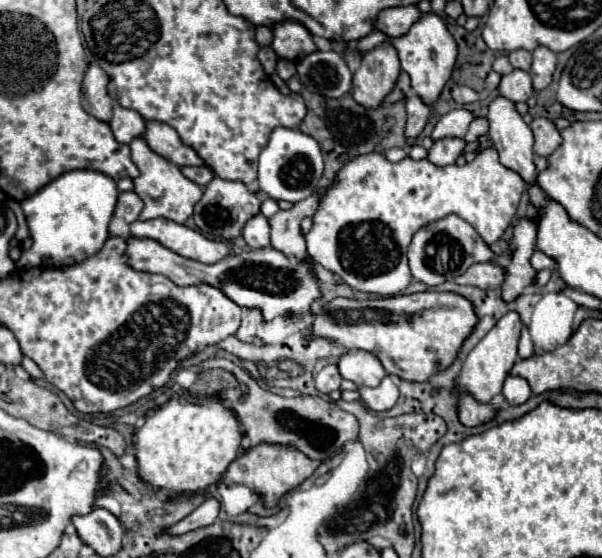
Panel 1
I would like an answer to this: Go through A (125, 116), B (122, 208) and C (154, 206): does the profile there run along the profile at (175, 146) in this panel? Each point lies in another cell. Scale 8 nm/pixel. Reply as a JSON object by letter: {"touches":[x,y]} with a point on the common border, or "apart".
{"A":{"touches":[144,128]},"B":"apart","C":{"touches":[159,154]}}

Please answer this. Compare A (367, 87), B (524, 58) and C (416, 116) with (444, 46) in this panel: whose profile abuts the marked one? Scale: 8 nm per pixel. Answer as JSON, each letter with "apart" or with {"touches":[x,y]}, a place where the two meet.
{"A":{"touches":[390,46]},"B":"apart","C":{"touches":[423,100]}}

